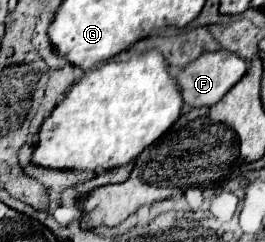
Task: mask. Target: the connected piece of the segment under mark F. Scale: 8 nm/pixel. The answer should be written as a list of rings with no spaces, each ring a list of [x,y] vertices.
[[[228,50],[206,52],[194,62],[190,62],[188,66],[184,66],[184,70],[176,76],[176,82],[182,90],[182,100],[188,106],[214,106],[246,74],[246,70],[248,70],[248,64],[240,56]]]

